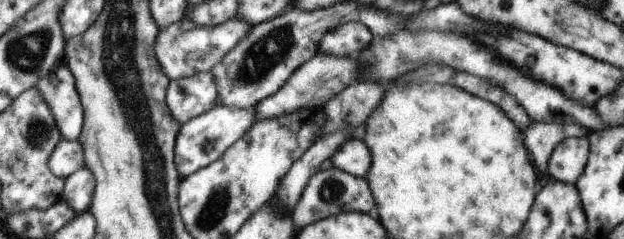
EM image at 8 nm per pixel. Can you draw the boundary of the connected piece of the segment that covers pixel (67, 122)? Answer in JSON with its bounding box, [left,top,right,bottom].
[35,64,84,139]

